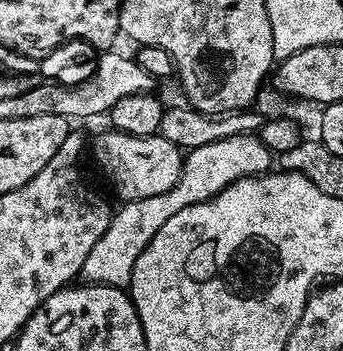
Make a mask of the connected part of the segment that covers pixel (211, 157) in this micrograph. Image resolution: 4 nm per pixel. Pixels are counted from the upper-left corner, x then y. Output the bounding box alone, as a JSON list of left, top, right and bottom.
[80,134,271,288]

